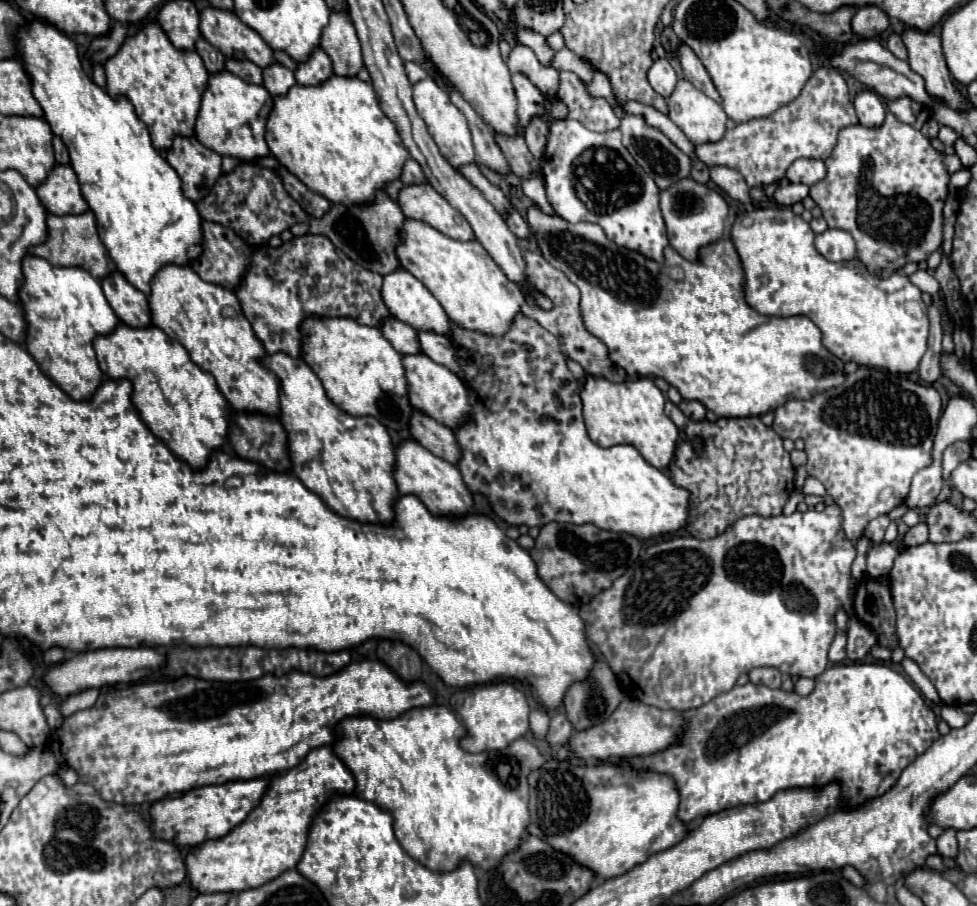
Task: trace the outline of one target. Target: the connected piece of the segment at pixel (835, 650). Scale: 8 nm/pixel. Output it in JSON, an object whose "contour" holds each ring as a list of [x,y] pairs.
{"contour":[[[838,630],[836,638],[830,646],[830,654],[828,654],[830,662],[844,662],[846,660],[846,630]]]}

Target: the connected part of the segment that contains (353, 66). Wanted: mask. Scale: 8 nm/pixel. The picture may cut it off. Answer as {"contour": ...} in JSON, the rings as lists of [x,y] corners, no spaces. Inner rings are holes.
{"contour":[[[332,10],[328,26],[322,30],[320,46],[330,56],[334,74],[356,76],[364,66],[358,34],[348,12]]]}

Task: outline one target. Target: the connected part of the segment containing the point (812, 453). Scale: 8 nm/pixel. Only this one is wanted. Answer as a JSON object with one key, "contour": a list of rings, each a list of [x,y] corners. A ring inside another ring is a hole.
{"contour":[[[858,368],[854,374],[848,374],[844,378],[844,382],[836,388],[830,388],[830,390],[824,390],[820,394],[814,394],[812,398],[808,400],[788,400],[786,404],[782,404],[780,408],[774,410],[776,418],[774,418],[774,424],[772,428],[776,430],[776,434],[780,434],[782,438],[790,438],[790,440],[796,440],[796,438],[802,438],[806,448],[806,464],[796,468],[796,488],[802,488],[806,478],[808,476],[814,476],[818,478],[824,488],[826,488],[826,494],[834,498],[834,502],[840,506],[842,510],[842,530],[846,534],[848,540],[856,540],[862,536],[866,524],[876,518],[876,516],[882,516],[882,514],[888,514],[894,506],[900,506],[906,496],[908,496],[908,490],[910,490],[910,482],[912,482],[912,476],[916,474],[916,470],[928,466],[928,458],[930,458],[930,450],[932,450],[932,440],[934,440],[934,434],[936,434],[936,426],[938,426],[938,420],[940,420],[940,412],[942,412],[942,400],[940,400],[940,394],[932,388],[932,386],[920,386],[920,384],[914,384],[908,376],[900,376],[900,374],[894,374],[890,376],[890,372],[884,372],[884,370],[876,370],[876,368]]]}

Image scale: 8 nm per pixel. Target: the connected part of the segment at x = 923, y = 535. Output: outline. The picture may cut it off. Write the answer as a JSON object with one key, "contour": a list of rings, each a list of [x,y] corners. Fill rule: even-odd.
{"contour":[[[924,522],[912,526],[904,538],[902,538],[902,544],[904,546],[916,546],[916,544],[924,544],[928,540],[928,526],[924,526]]]}

